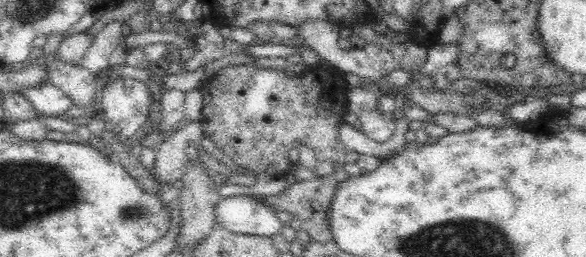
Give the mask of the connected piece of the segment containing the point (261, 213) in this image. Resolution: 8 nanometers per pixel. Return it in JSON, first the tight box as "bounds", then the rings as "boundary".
{"bounds":[215,196,283,238],"boundary":[[[229,196],[220,200],[215,206],[215,219],[231,233],[267,238],[281,233],[283,225],[272,208],[249,196]]]}

